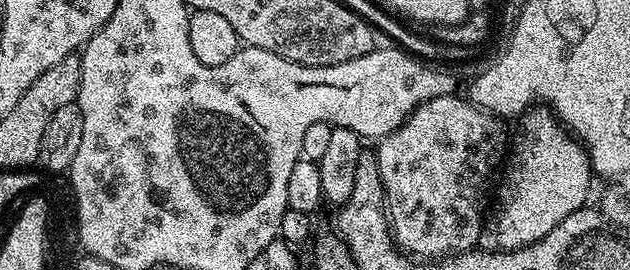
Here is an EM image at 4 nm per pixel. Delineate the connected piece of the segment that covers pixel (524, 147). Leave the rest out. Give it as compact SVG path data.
M533 106L528 110L521 113L519 119L516 121L517 124L517 132L512 133L511 136L511 147L507 152L507 159L503 164L503 173L505 172L505 177L501 180L501 185L496 185L495 188L495 196L497 192L497 213L493 216L493 221L488 221L487 224L487 240L489 236L489 244L488 247L493 250L500 250L503 252L509 252L512 248L522 248L523 246L527 246L528 244L534 244L539 238L543 238L547 234L551 232L551 230L555 230L555 226L559 222L563 222L563 218L567 218L567 214L575 214L575 210L579 210L580 208L586 207L587 201L585 200L589 196L589 176L591 177L591 169L589 166L589 156L585 152L585 146L581 143L580 140L574 138L567 131L564 124L561 123L560 120L557 119L556 116L553 115L550 109L544 106Z

